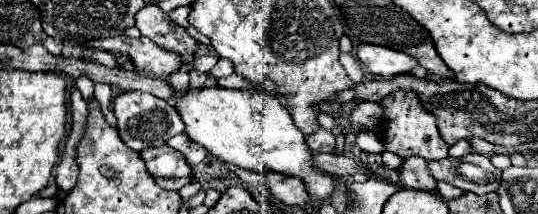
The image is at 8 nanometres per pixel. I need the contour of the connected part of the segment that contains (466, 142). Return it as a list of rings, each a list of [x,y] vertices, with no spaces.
[[[460,139],[460,141],[456,141],[452,147],[450,147],[450,155],[452,157],[464,157],[464,155],[468,155],[468,153],[472,153],[474,149],[472,149],[472,143],[470,143],[470,139]]]

